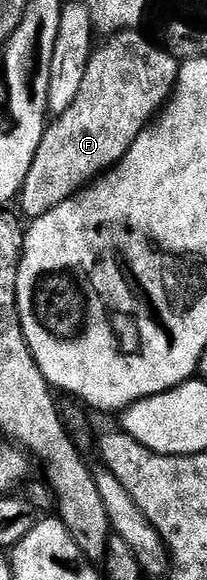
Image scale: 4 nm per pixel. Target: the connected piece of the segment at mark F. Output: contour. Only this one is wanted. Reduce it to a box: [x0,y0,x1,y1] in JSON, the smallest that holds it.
[18,29,180,220]

